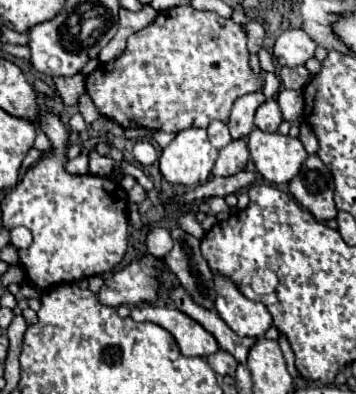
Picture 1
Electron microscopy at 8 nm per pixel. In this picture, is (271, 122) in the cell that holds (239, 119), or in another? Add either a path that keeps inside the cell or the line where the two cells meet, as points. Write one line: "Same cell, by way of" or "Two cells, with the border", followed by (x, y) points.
Two cells, with the border (255, 127), (255, 125), (253, 125), (253, 121), (255, 118), (256, 110), (267, 99)

